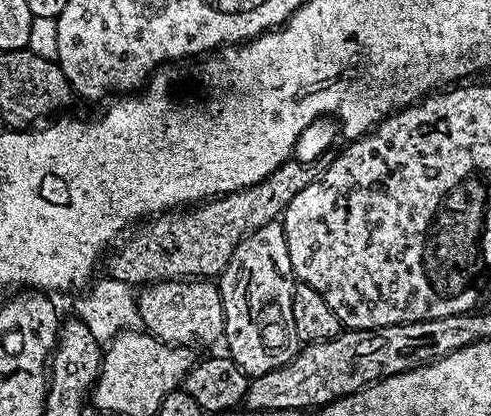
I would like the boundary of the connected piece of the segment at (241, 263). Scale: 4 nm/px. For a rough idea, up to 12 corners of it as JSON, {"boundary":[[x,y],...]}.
{"boundary":[[281,222],[217,280],[228,357],[248,377],[297,355]]}

